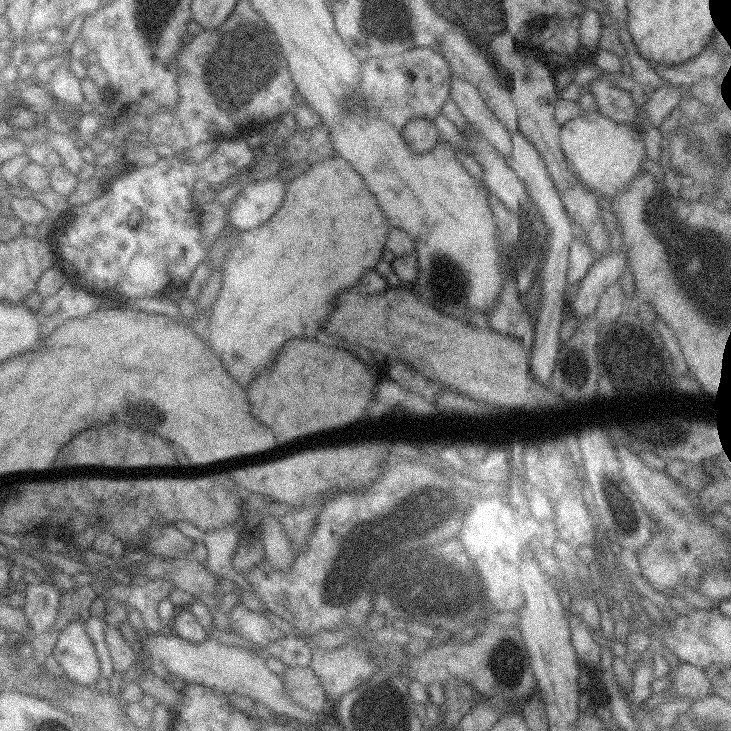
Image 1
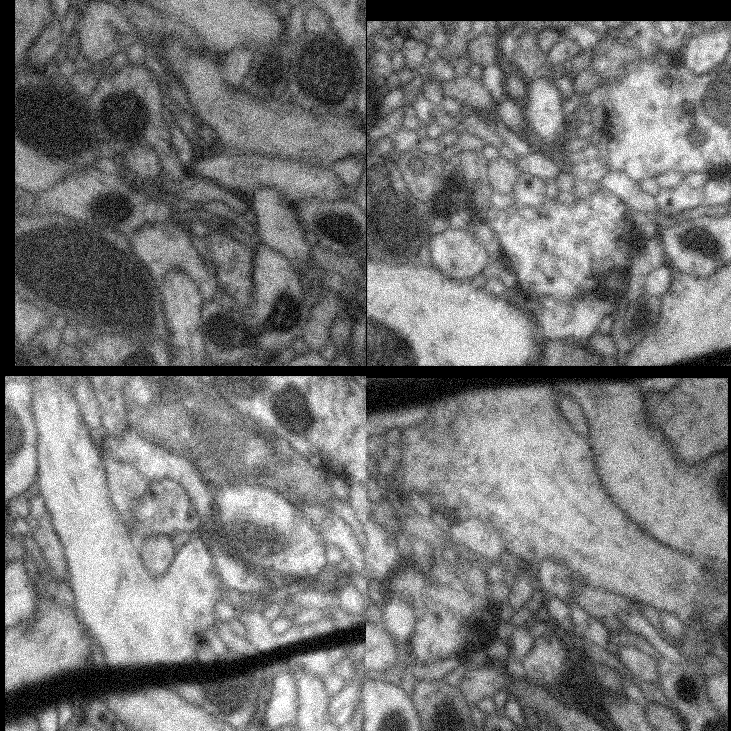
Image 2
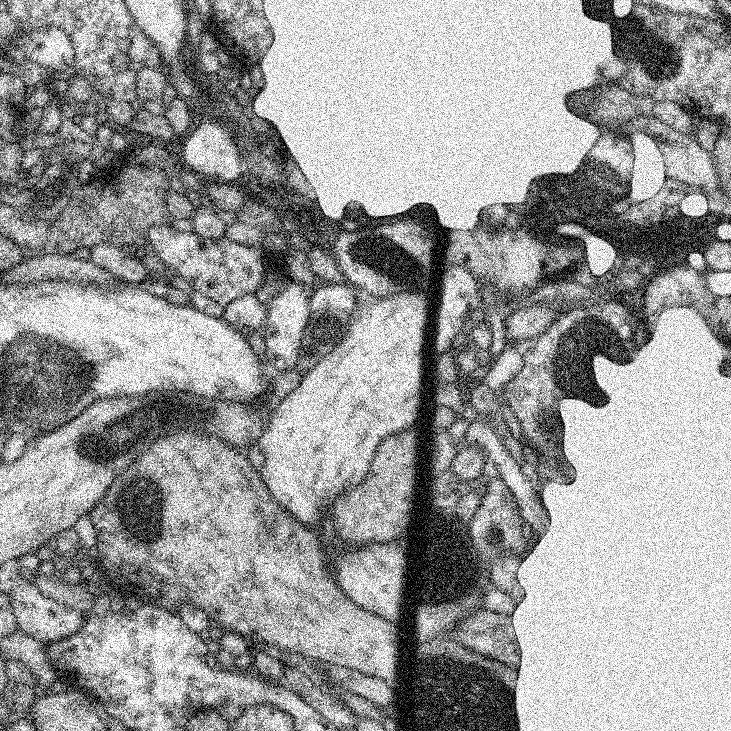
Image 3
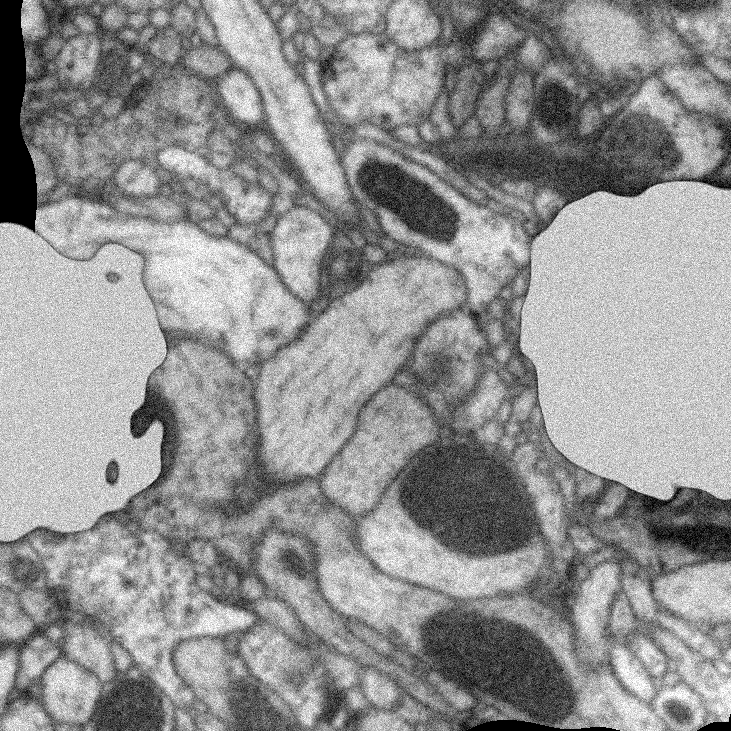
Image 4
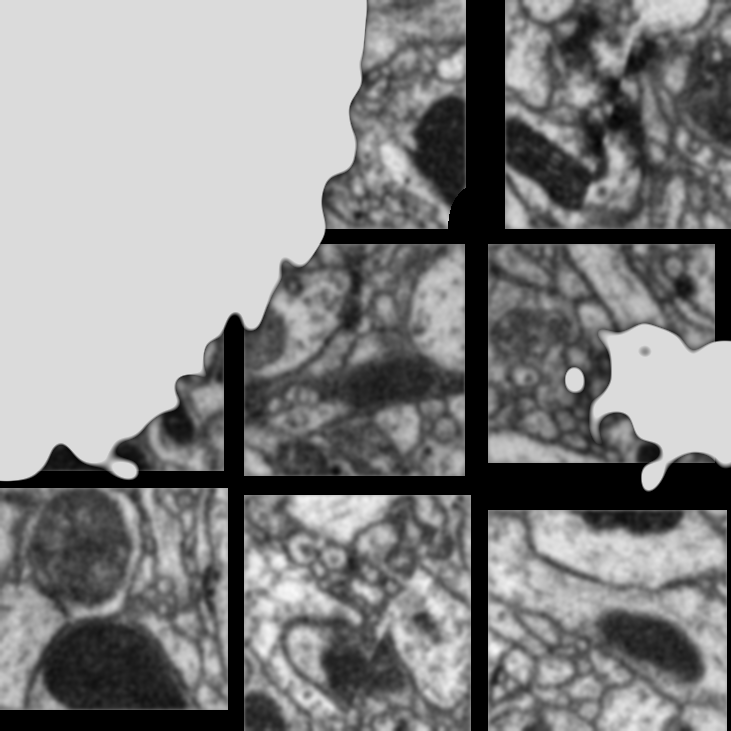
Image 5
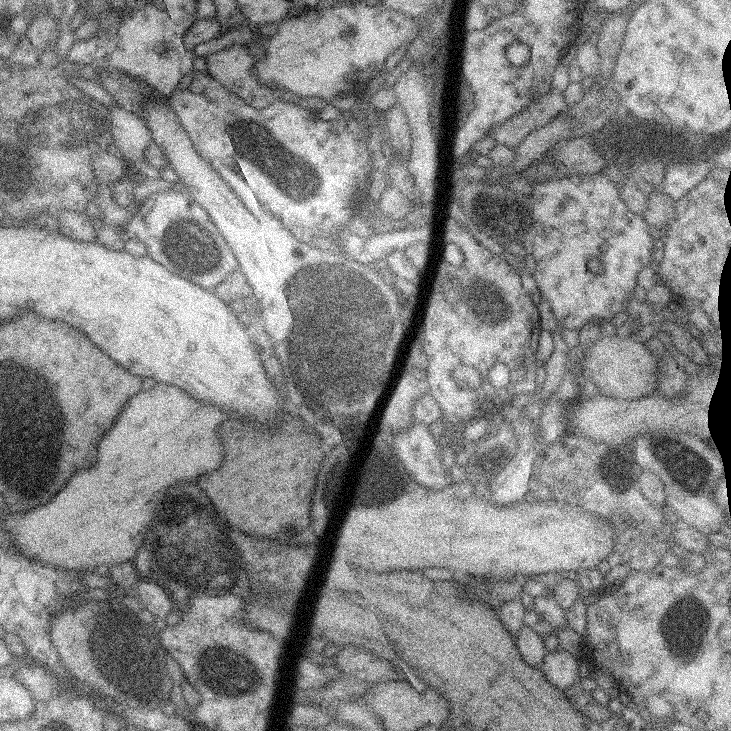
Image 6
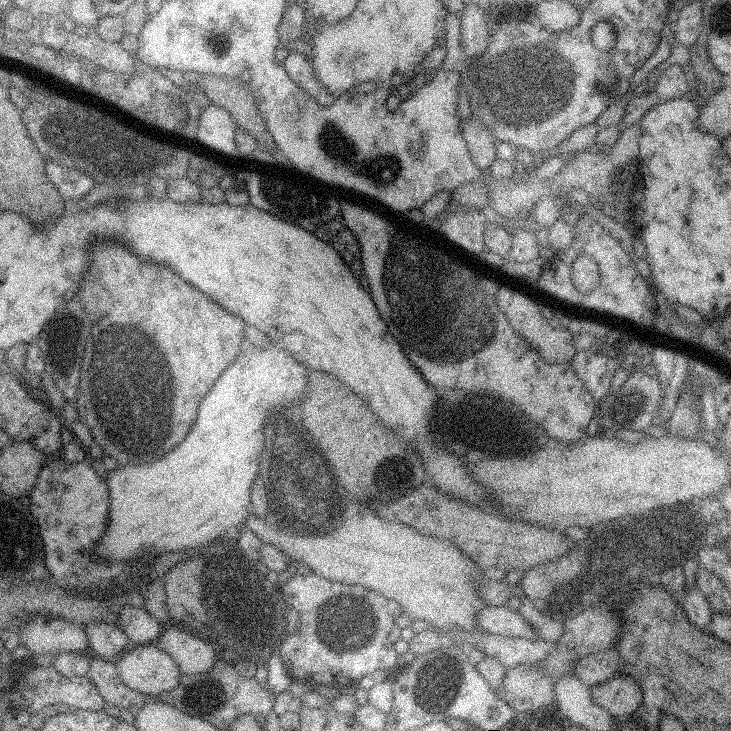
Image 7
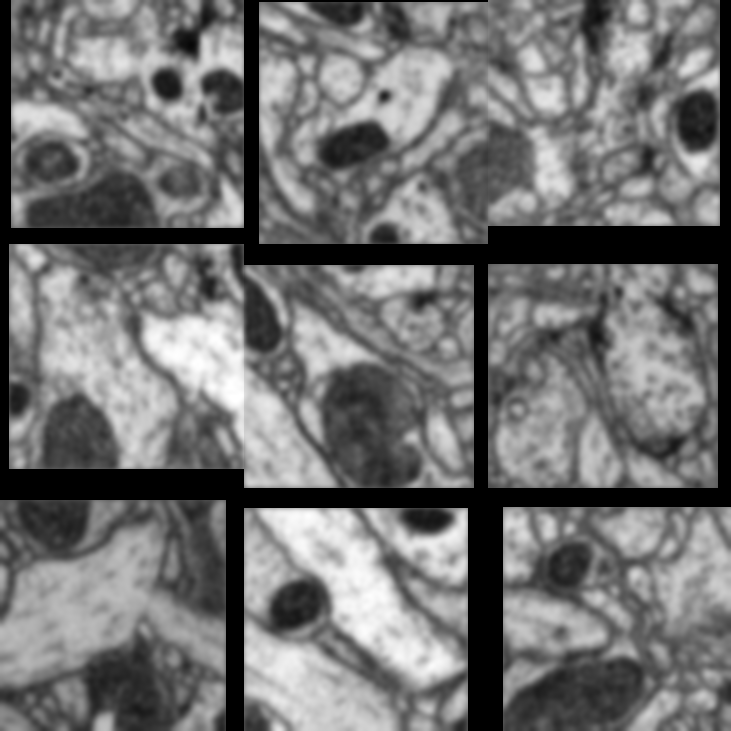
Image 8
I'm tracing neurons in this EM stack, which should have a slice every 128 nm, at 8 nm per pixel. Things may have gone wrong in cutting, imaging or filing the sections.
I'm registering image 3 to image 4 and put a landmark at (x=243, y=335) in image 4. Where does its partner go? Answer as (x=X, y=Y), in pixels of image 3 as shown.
(x=234, y=404)

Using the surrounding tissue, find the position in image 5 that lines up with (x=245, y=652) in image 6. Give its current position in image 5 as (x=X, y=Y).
(x=458, y=617)

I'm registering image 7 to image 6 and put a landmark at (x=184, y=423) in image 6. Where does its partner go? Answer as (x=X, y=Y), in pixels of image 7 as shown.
(x=288, y=367)

